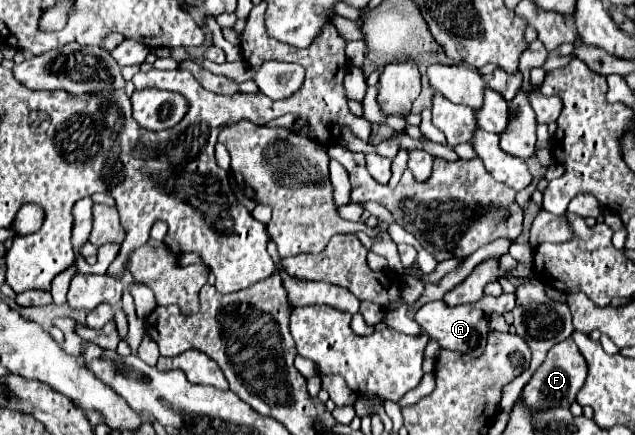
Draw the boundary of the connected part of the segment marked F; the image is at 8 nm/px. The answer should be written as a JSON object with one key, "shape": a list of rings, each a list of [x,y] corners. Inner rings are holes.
{"shape":[[[567,338],[553,346],[547,354],[547,360],[533,372],[531,380],[525,384],[525,388],[519,394],[519,402],[529,410],[549,410],[553,406],[569,408],[577,400],[577,392],[585,384],[587,378],[587,362],[577,350],[573,338]]]}

